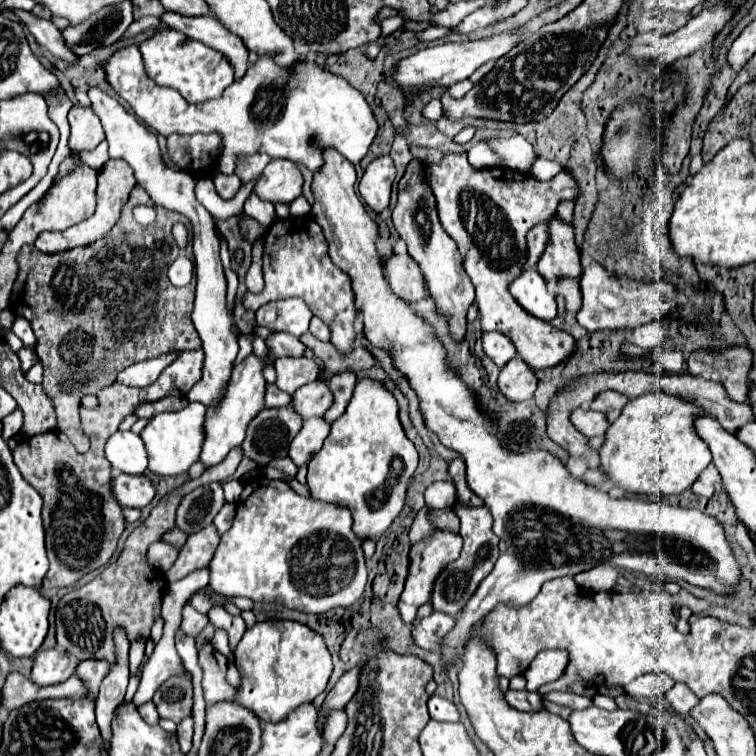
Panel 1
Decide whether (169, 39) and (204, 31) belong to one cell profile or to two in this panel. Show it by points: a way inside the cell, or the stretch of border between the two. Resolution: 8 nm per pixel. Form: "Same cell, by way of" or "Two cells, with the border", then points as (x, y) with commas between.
Two cells, with the border (169, 29), (178, 30), (189, 38), (198, 40), (205, 44), (205, 46), (220, 52), (232, 66), (234, 81)

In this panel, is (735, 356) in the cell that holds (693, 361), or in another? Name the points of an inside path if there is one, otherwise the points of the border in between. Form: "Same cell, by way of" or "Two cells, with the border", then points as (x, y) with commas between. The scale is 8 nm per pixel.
Same cell, by way of (713, 358)

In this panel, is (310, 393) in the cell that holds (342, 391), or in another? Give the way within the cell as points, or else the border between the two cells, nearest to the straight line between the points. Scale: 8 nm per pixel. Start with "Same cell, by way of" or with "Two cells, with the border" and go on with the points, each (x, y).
Two cells, with the border (323, 417), (325, 415), (325, 412), (332, 406), (333, 403), (333, 395), (332, 391), (329, 390), (328, 381)

